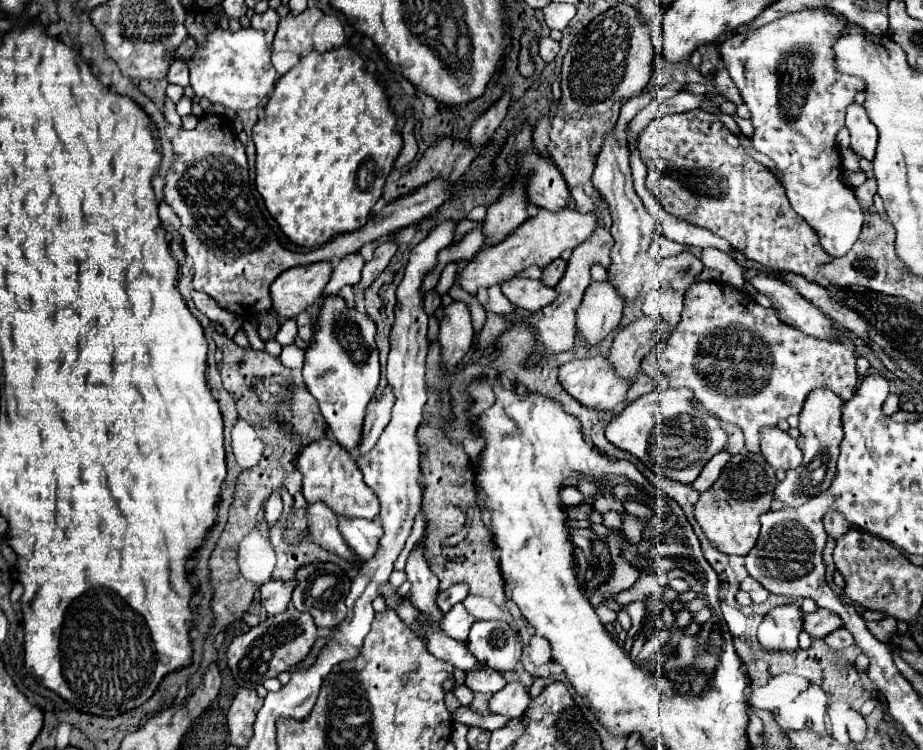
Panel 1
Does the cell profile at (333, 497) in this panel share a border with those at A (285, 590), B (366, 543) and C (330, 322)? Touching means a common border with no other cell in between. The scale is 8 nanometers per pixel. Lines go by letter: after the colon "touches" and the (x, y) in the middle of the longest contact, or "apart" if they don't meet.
A: apart
B: touches (356, 517)
C: touches (342, 446)

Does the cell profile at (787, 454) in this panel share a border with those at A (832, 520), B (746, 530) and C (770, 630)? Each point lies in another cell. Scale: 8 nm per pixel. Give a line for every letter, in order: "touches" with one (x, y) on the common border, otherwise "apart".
A: apart
B: touches (767, 461)
C: apart

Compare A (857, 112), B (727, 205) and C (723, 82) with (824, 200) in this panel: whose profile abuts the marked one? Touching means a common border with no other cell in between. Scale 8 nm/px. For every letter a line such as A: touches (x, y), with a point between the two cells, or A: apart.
A: touches (845, 113)
B: touches (805, 221)
C: touches (734, 84)

